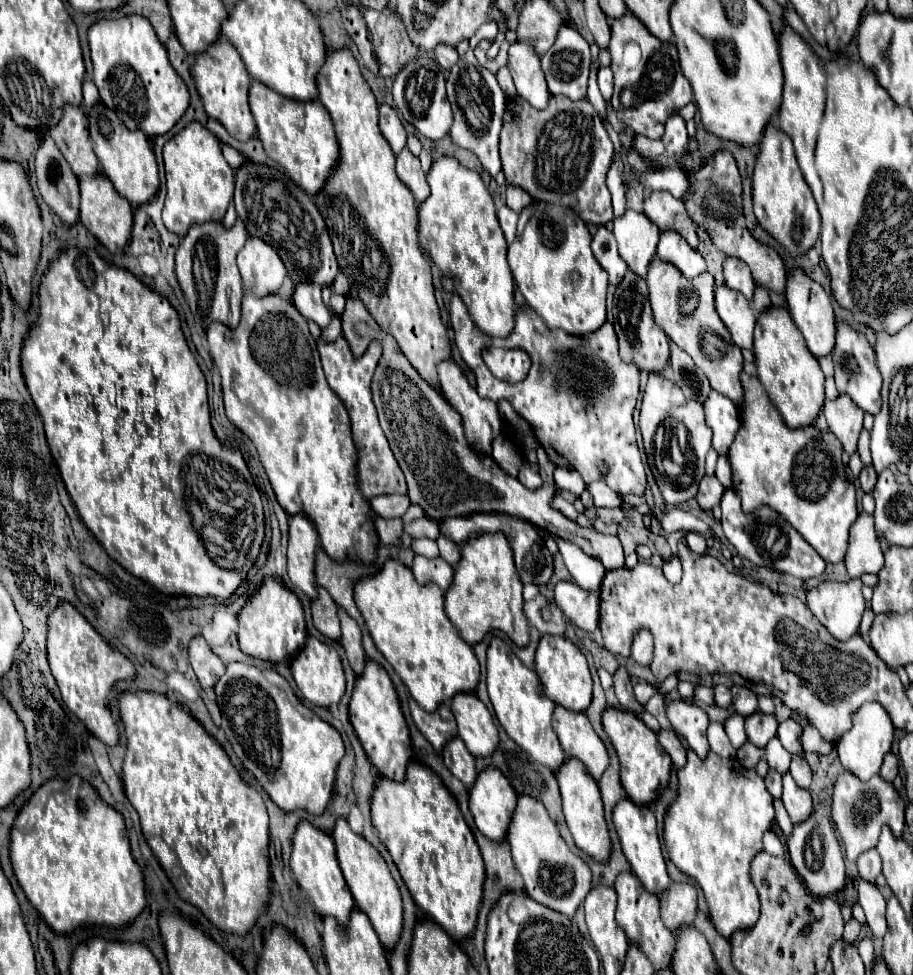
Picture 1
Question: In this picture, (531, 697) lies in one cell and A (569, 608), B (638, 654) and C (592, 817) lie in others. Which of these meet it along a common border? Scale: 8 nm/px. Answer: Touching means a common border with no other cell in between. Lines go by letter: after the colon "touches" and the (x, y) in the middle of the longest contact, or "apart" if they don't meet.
A: apart
B: apart
C: touches (561, 765)

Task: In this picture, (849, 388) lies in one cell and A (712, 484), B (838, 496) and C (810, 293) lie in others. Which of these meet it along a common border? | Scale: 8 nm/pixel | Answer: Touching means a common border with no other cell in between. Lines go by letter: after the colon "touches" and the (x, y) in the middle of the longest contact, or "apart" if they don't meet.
A: apart
B: apart
C: touches (835, 339)

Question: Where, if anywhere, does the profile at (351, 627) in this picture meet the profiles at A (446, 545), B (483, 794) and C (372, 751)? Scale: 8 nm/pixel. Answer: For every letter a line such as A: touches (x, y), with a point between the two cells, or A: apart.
A: apart
B: apart
C: touches (363, 669)

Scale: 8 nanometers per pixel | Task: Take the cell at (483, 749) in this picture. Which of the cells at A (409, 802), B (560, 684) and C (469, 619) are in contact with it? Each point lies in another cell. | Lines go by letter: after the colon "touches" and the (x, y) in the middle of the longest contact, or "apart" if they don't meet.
A: apart
B: apart
C: apart

